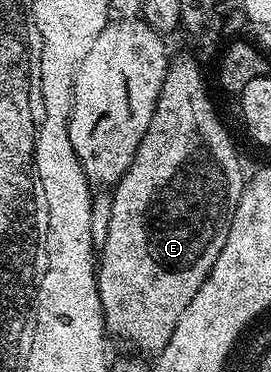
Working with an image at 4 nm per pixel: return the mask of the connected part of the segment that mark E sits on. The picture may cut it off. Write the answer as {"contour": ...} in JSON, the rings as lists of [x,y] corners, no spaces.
{"contour":[[[180,54],[168,63],[168,71],[162,80],[162,92],[158,96],[158,104],[154,108],[154,116],[150,120],[150,128],[146,128],[146,136],[142,136],[142,144],[138,144],[138,152],[134,152],[132,163],[121,176],[111,191],[113,208],[110,215],[110,228],[107,233],[106,246],[98,252],[98,269],[96,287],[104,309],[104,329],[113,339],[121,338],[133,346],[133,351],[152,350],[158,352],[166,348],[170,336],[174,336],[174,328],[178,324],[178,316],[186,312],[190,300],[198,293],[198,288],[208,279],[210,268],[214,268],[214,260],[222,252],[222,244],[226,244],[226,236],[230,232],[230,224],[234,212],[238,208],[238,200],[246,185],[246,174],[240,171],[240,158],[236,155],[236,146],[228,135],[226,127],[220,123],[216,110],[212,107],[212,98],[204,87],[204,78],[200,75],[200,66],[188,54]]]}

